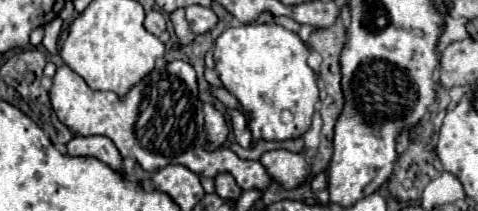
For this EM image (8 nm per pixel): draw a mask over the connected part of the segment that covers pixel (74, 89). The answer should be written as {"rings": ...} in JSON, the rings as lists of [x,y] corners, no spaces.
{"rings":[[[172,60],[168,64],[164,64],[164,68],[154,68],[150,74],[146,74],[136,86],[130,88],[128,94],[124,94],[122,98],[116,96],[114,92],[96,92],[92,88],[88,88],[88,84],[74,72],[70,70],[66,64],[60,66],[56,70],[54,76],[54,86],[50,90],[50,100],[52,100],[52,108],[56,112],[56,116],[60,118],[60,122],[64,122],[68,128],[74,130],[74,134],[80,136],[108,136],[116,148],[120,150],[120,154],[124,158],[136,158],[138,164],[146,170],[146,172],[156,172],[168,164],[182,164],[186,168],[190,168],[196,174],[214,178],[216,174],[228,172],[234,176],[234,180],[240,184],[242,190],[264,190],[270,184],[270,176],[266,172],[266,168],[258,162],[258,160],[242,160],[238,158],[228,144],[218,146],[216,150],[206,150],[208,138],[206,138],[206,130],[204,130],[204,114],[202,114],[202,102],[198,98],[198,82],[196,82],[196,72],[194,68],[184,62],[184,60]]]}

